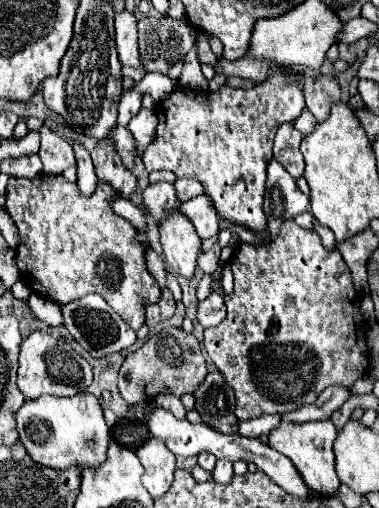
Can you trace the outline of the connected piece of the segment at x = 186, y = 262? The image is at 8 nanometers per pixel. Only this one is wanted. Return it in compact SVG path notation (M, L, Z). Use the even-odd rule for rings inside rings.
M175 208L167 218L159 222L159 236L165 260L185 278L191 278L201 256L201 240L187 216Z

